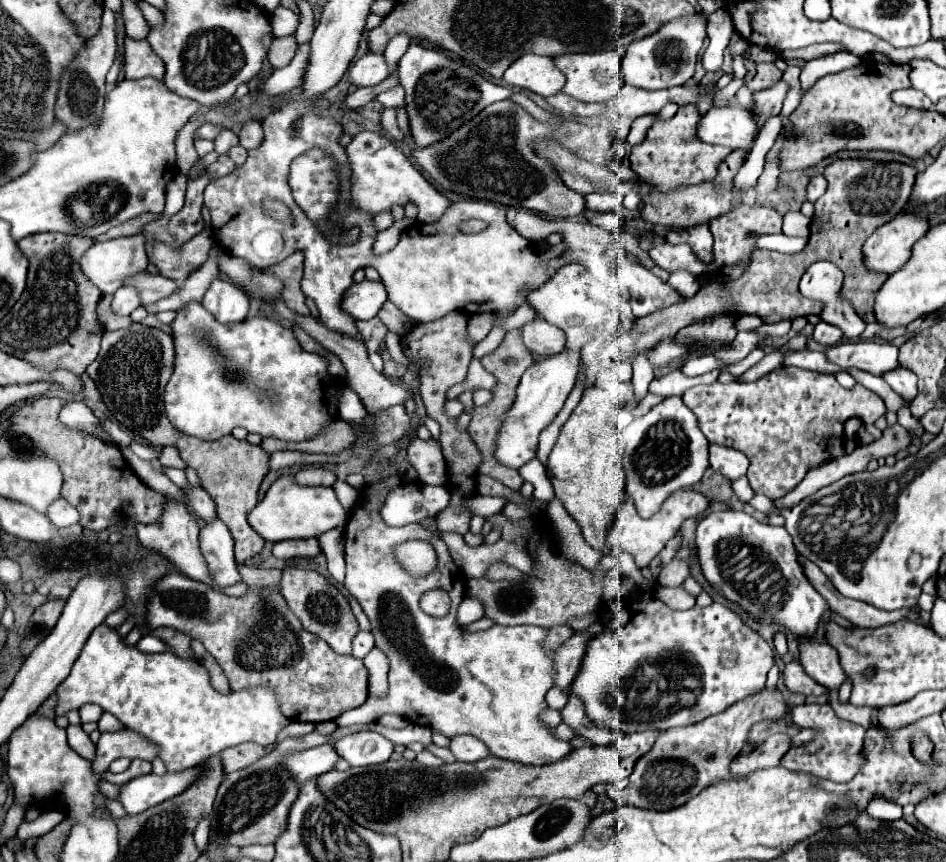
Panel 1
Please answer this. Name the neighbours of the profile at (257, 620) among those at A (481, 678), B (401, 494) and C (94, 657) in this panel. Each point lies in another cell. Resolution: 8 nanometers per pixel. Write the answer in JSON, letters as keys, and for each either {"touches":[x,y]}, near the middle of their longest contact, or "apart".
{"A":{"touches":[353,707]},"B":"apart","C":{"touches":[274,695]}}

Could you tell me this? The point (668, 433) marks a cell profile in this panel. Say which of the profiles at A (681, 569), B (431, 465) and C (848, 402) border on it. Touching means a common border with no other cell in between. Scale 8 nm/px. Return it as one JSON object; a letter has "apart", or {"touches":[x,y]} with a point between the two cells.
{"A":"apart","B":"apart","C":{"touches":[697,419]}}

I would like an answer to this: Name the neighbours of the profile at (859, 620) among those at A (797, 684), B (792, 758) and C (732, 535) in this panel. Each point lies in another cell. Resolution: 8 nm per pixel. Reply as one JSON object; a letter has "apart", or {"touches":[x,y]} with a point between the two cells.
{"A":"apart","B":"apart","C":{"touches":[811,582]}}

